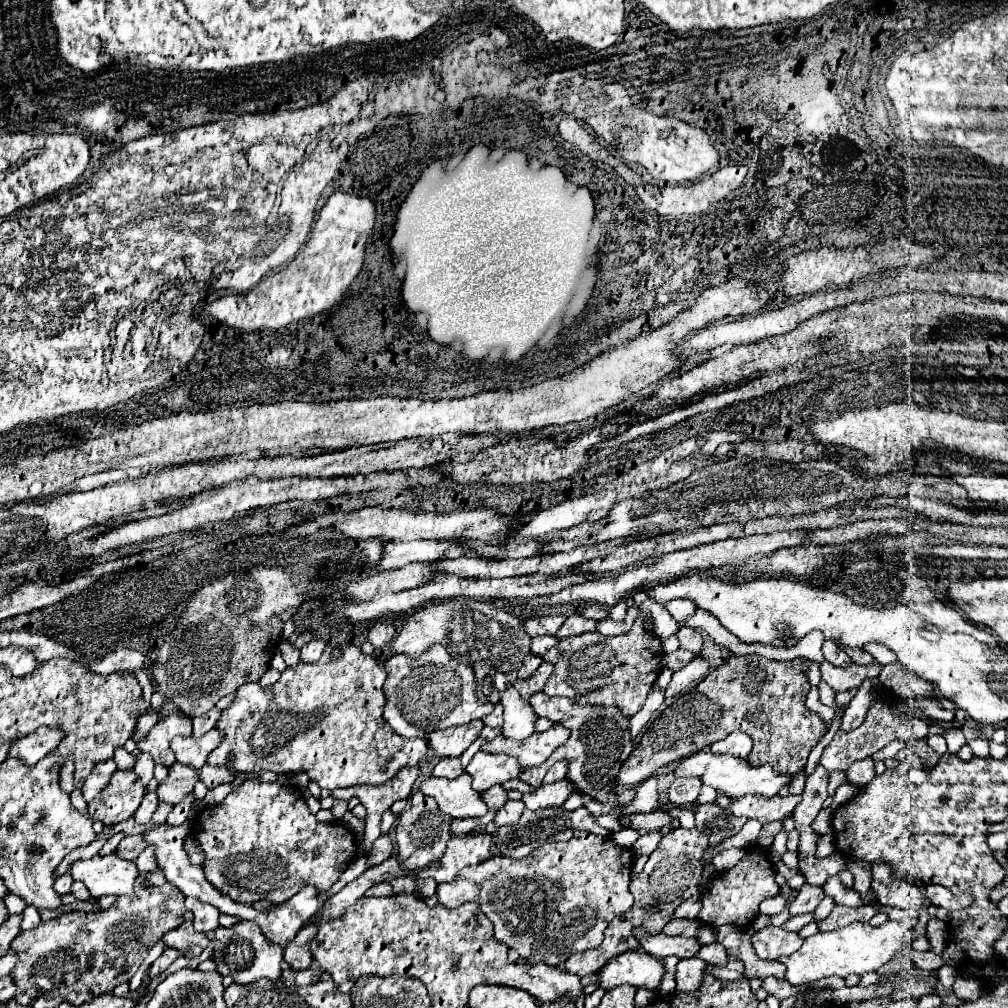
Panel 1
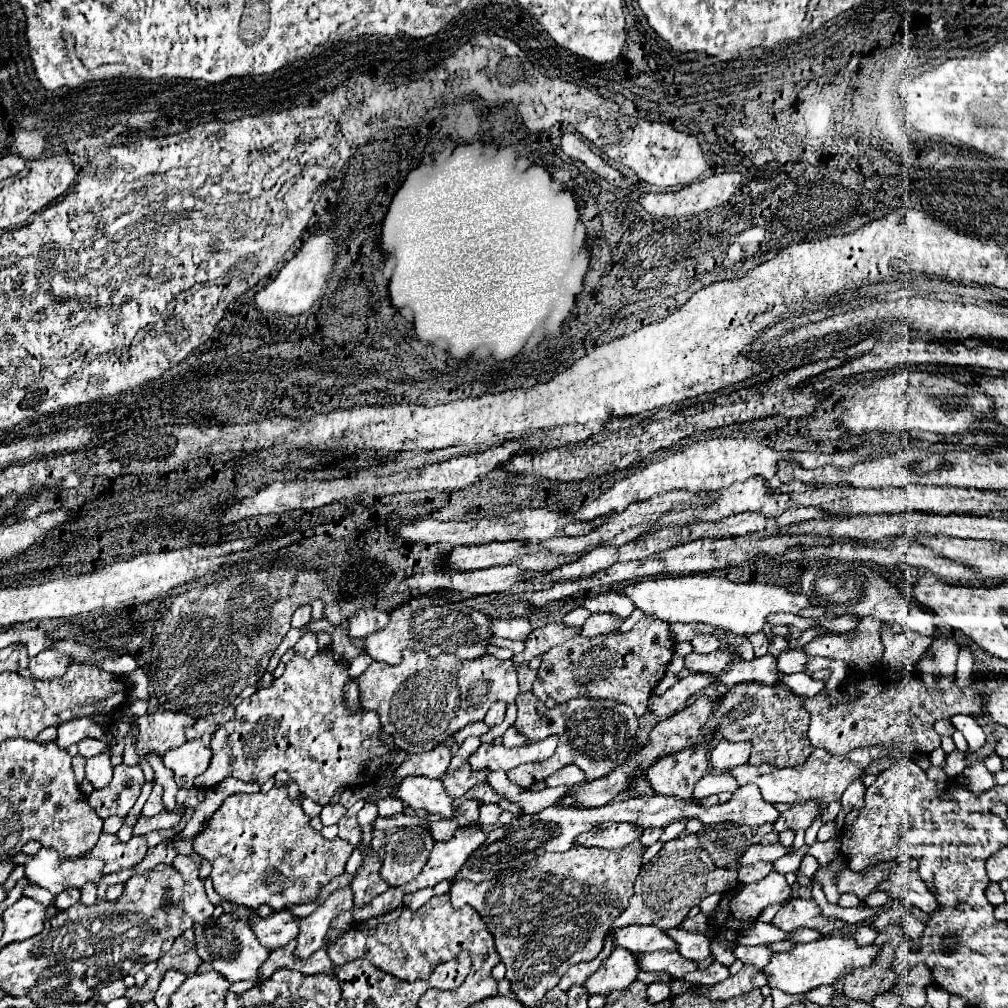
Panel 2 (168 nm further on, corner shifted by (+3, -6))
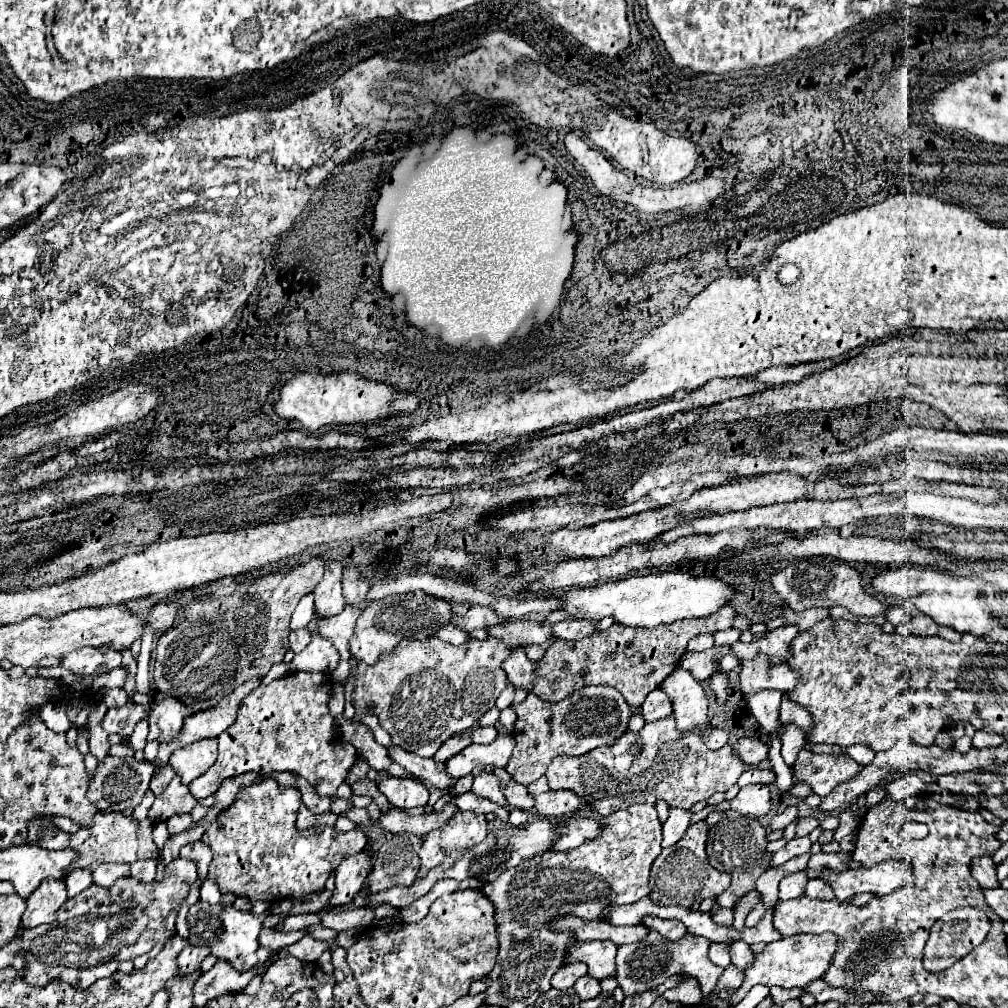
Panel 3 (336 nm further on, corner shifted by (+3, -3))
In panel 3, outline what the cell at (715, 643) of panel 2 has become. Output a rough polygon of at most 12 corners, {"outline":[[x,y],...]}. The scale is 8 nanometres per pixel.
{"outline":[[738,628],[716,632],[716,646],[732,646],[740,638]]}

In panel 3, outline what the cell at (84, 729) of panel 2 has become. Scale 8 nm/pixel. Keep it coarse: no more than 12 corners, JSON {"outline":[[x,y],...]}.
{"outline":[[126,702],[104,716],[104,730],[128,738],[150,706]]}

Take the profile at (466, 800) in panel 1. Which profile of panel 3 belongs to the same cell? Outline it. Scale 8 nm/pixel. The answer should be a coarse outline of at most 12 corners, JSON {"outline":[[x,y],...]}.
{"outline":[[388,776],[378,790],[390,806],[426,806],[428,790],[410,778]]}

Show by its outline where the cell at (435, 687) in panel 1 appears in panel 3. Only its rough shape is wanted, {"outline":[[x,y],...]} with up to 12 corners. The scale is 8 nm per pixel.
{"outline":[[500,638],[402,640],[352,706],[434,756],[506,686]]}

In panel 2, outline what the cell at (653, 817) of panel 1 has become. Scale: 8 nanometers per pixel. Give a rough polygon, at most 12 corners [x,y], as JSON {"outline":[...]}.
{"outline":[[602,823],[578,845],[620,849],[644,833],[632,823]]}

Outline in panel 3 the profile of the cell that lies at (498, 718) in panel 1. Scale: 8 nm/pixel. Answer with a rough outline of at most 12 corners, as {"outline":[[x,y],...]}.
{"outline":[[512,684],[504,688],[504,692],[496,700],[496,708],[512,706],[514,692]]}

